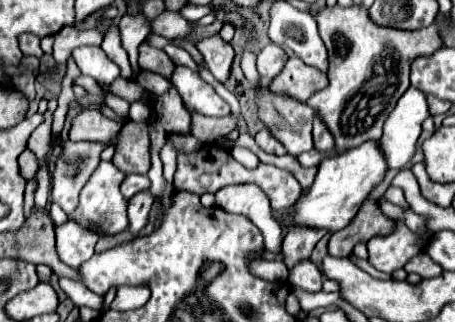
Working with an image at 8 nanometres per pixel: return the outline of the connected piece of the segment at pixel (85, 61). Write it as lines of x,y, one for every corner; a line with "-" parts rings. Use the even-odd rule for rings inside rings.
99,46
75,48
73,58
83,74
95,78
97,82
101,82
105,86
111,84
119,76
119,68
115,66
115,62
111,62
107,58
107,54
103,54
103,50

